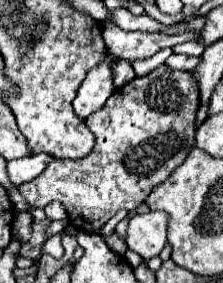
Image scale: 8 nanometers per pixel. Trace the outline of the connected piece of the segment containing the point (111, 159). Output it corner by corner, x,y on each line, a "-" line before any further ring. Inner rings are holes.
160,65
150,75
134,77
128,85
116,89
112,97
106,101
106,105
86,119
88,129
96,135
96,145
88,153
88,157
82,157
80,161
56,159
36,179
22,183
18,191
30,207
44,209
48,203
60,201
66,207
68,217
76,229
86,233
100,233
100,227
112,215
116,215
120,209
134,211
136,207
140,207
148,197
148,193
158,183
166,181
170,173
184,163
190,149
194,147
196,111
198,111
198,89
196,81
192,79
192,73
172,71
166,65

